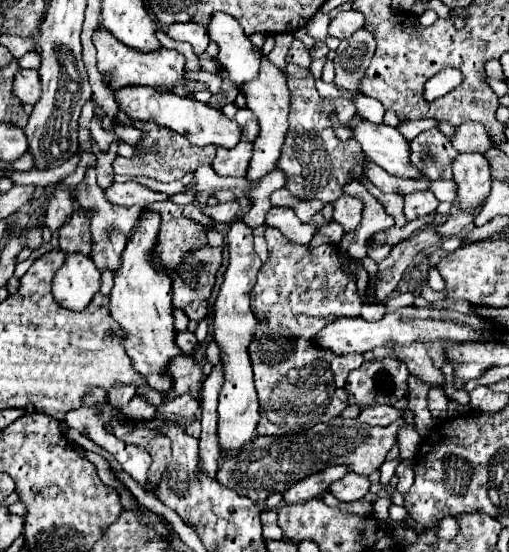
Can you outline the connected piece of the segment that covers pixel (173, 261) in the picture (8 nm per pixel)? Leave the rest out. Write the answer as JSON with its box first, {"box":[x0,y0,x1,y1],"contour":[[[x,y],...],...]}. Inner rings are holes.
{"box":[150,201,206,271],"contour":[[[160,201],[152,203],[150,209],[162,215],[156,257],[158,261],[162,261],[166,271],[174,271],[180,265],[186,251],[200,249],[206,245],[204,227],[198,221],[184,217],[180,205],[174,205],[170,201]]]}

